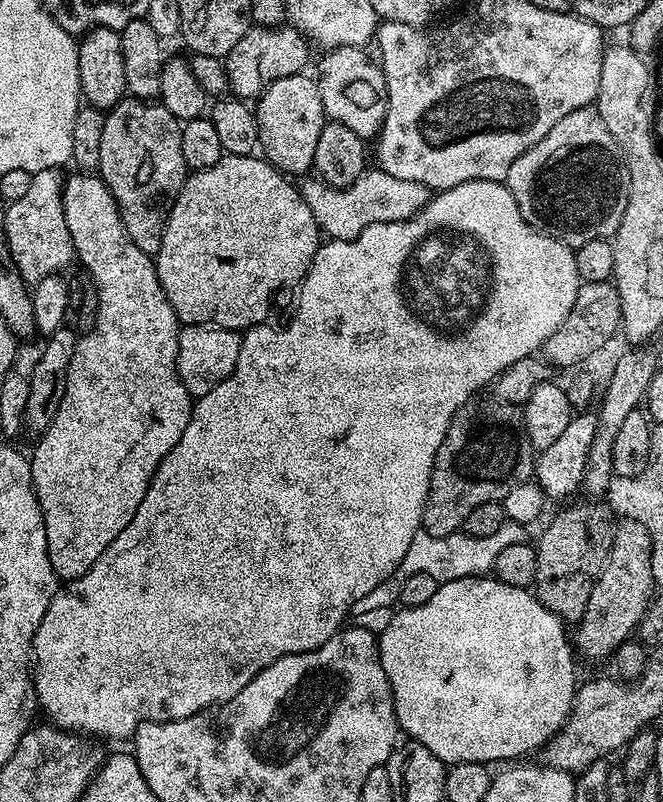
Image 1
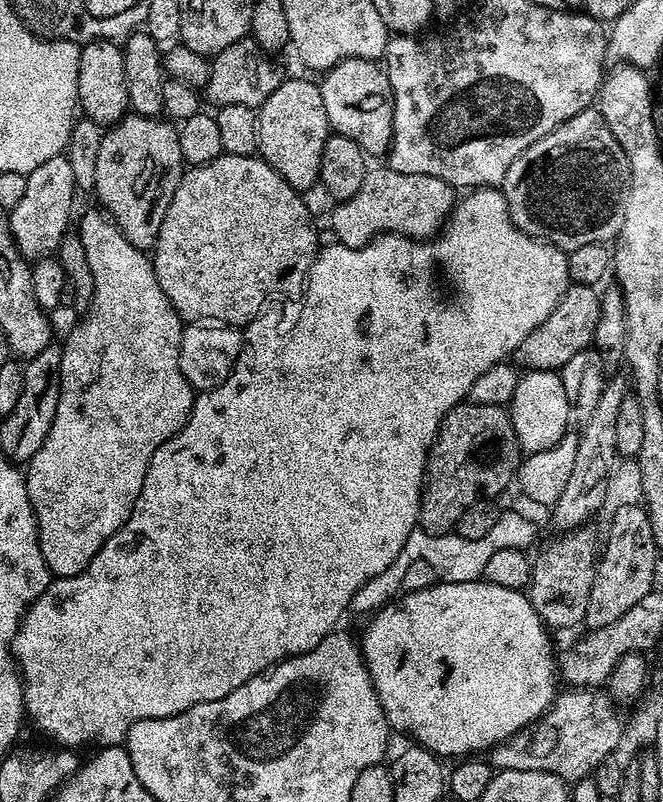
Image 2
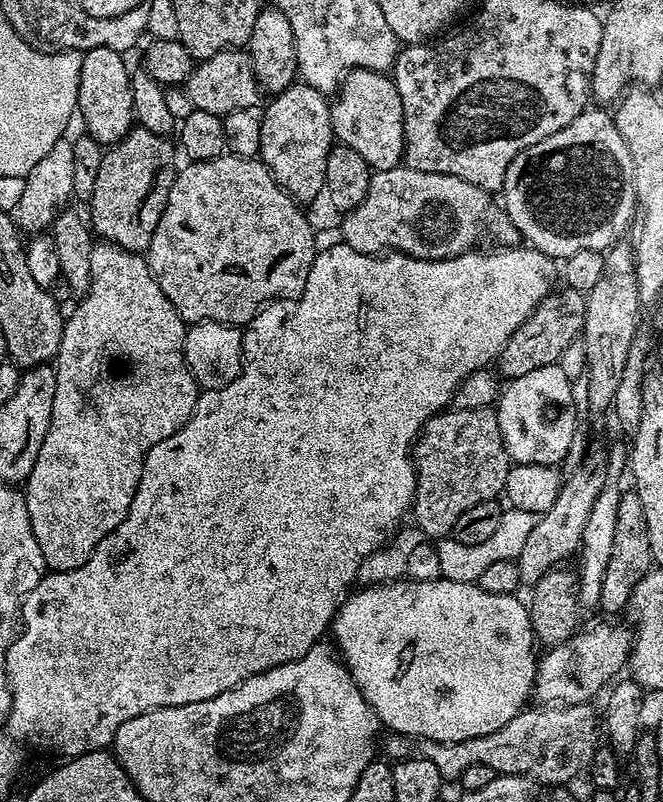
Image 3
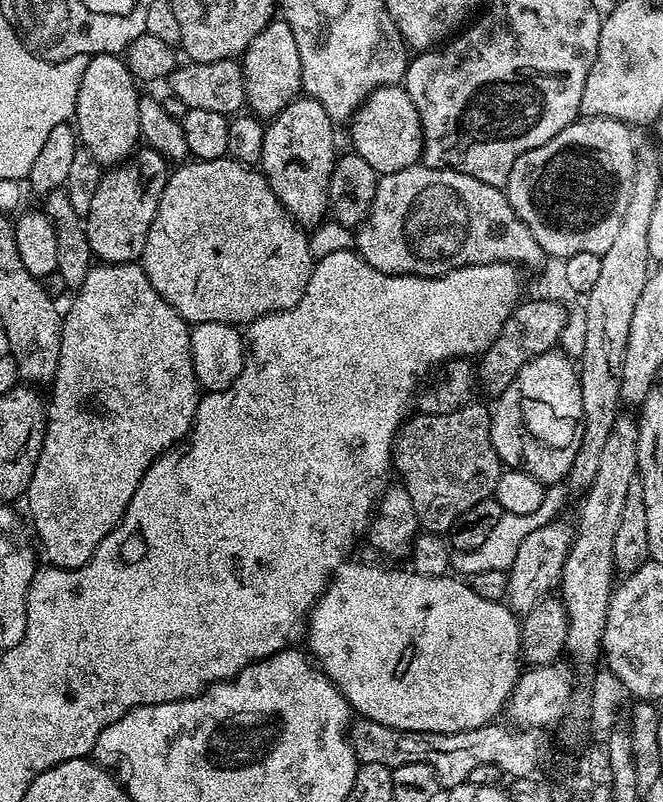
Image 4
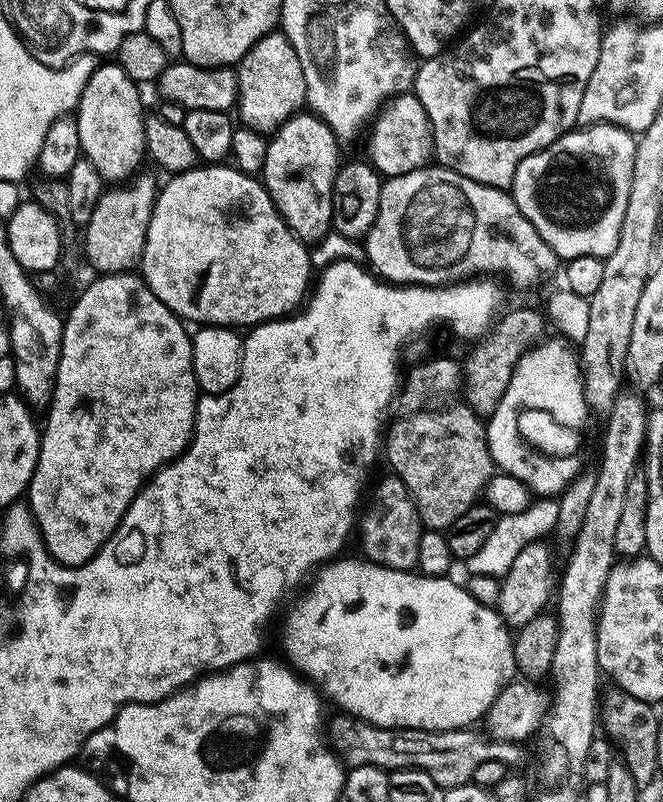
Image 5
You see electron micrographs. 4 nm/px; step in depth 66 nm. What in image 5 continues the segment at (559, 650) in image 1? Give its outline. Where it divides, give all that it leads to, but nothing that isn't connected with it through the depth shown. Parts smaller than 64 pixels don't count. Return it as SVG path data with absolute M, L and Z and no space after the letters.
M336 558L325 563L311 577L313 580L312 585L308 588L308 593L297 602L296 608L289 610L288 617L284 620L284 652L288 655L286 657L287 663L300 676L311 681L327 699L329 696L340 707L337 709L341 713L358 716L374 726L421 728L431 732L445 732L455 728L467 729L469 726L475 725L472 724L475 720L476 723L483 721L494 702L494 698L498 698L498 694L505 684L512 683L517 675L514 650L512 649L514 636L499 612L495 608L482 606L482 602L474 602L474 598L468 593L467 587L463 583L455 584L452 578L426 576L416 570L407 572L394 570L381 564L374 564L367 558L359 558L360 560L340 559Z

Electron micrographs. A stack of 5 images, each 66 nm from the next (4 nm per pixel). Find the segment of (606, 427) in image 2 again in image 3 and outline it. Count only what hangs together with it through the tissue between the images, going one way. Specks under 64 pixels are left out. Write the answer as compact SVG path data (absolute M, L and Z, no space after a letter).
M592 444L581 458L580 465L569 476L567 473L563 477L554 506L539 513L534 530L530 530L526 538L526 546L522 546L522 554L515 560L525 585L537 584L551 568L563 565L579 553L582 530L590 518L590 510L594 510L594 500L602 494L602 486L608 481L608 448Z

